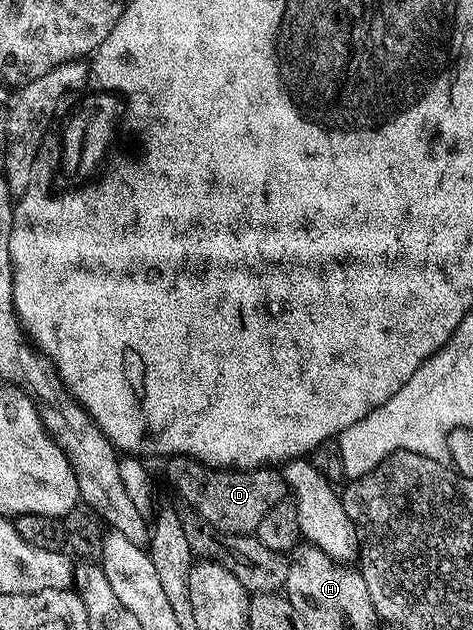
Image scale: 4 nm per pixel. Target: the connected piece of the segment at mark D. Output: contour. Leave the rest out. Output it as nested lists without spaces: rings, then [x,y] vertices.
[[[180,456],[170,457],[166,462],[169,463],[165,466],[165,478],[173,485],[174,492],[186,502],[184,505],[199,516],[203,516],[203,520],[207,520],[207,524],[211,524],[214,530],[224,535],[252,535],[259,528],[259,520],[263,520],[263,516],[267,516],[267,512],[271,512],[271,508],[275,508],[275,504],[286,501],[287,498],[285,479],[278,471],[276,474],[276,469],[273,468],[219,470],[215,466],[204,466],[194,458]]]

